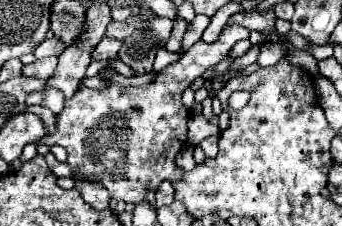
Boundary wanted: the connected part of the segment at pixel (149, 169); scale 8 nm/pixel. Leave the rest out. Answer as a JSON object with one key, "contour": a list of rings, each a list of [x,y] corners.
{"contour":[[[225,26],[219,40],[215,44],[205,44],[199,40],[181,58],[157,74],[157,80],[147,86],[117,86],[111,82],[103,90],[89,90],[81,88],[75,92],[71,100],[65,102],[63,112],[57,116],[57,132],[45,136],[45,144],[59,144],[67,150],[67,162],[73,170],[79,170],[73,178],[87,178],[91,182],[101,182],[111,198],[119,198],[131,204],[143,202],[149,190],[157,190],[157,186],[167,178],[177,182],[183,176],[183,170],[175,166],[175,156],[185,144],[189,112],[183,108],[182,94],[185,88],[191,86],[195,78],[199,78],[209,66],[219,64],[229,50],[239,42],[249,38],[249,30],[243,26]]]}

